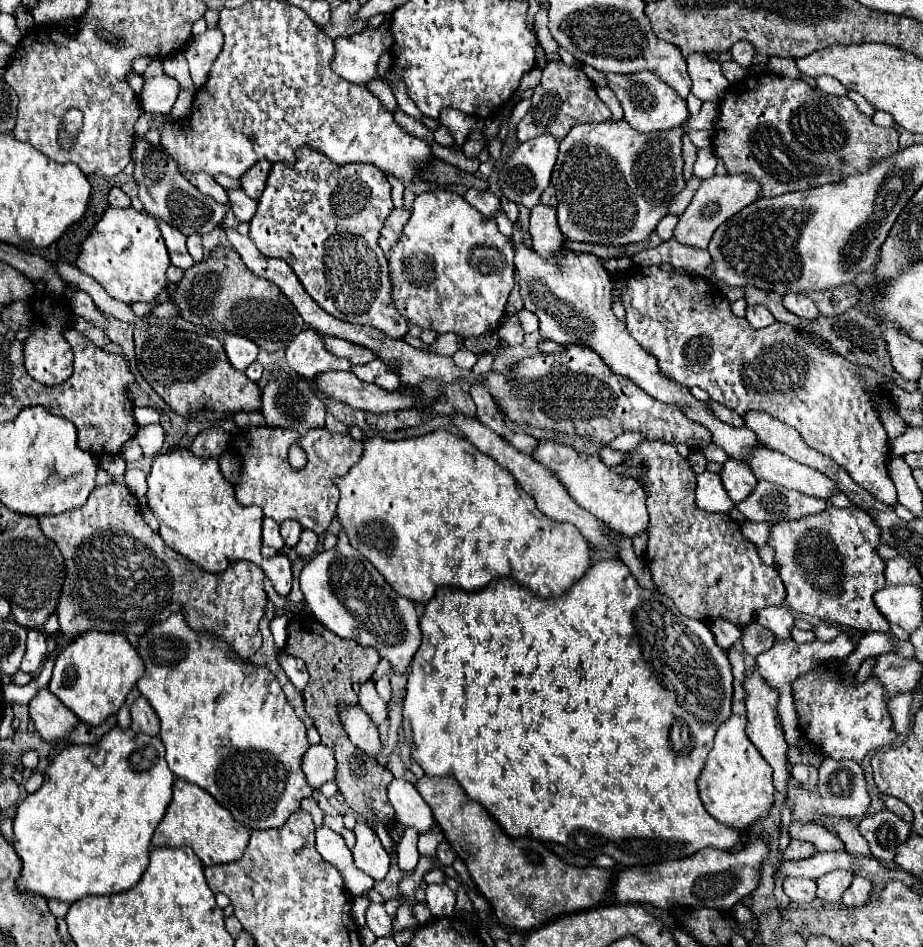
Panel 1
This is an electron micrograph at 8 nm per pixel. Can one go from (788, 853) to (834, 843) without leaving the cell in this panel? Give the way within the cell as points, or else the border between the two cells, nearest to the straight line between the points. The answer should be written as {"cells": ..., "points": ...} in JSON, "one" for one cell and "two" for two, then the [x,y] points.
{"cells":"two","points":[[791,840],[797,839],[805,842],[810,842],[815,847],[816,853]]}

